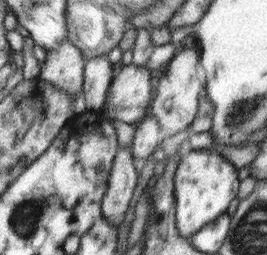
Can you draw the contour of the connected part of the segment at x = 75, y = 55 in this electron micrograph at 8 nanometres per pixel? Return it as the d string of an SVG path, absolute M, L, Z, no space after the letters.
M67 38L60 47L47 52L38 77L52 83L71 99L76 99L85 92L86 63L83 51Z

